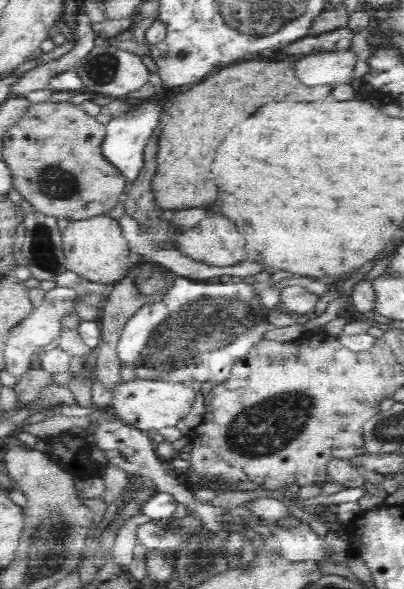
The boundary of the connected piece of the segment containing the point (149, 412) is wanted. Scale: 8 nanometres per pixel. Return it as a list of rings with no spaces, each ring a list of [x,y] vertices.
[[[136,378],[119,385],[112,395],[109,408],[115,415],[137,429],[150,430],[176,426],[190,411],[196,391],[186,381],[166,381],[165,379],[145,380]]]

